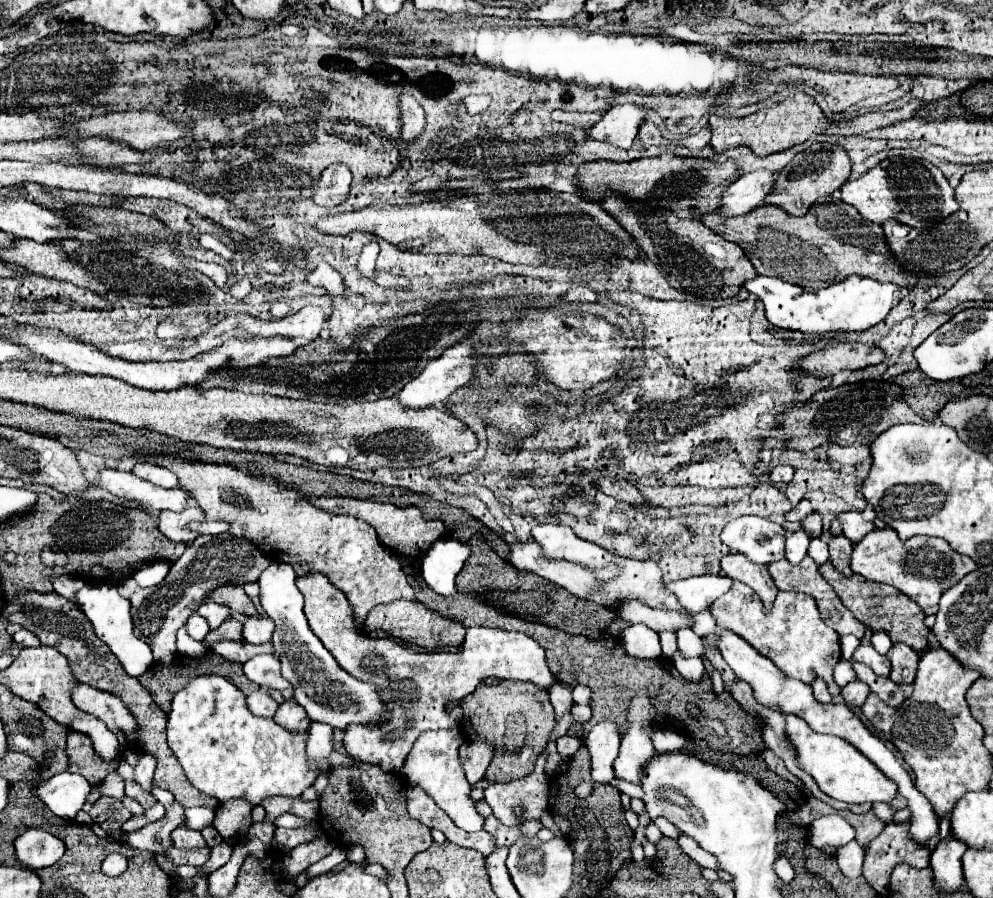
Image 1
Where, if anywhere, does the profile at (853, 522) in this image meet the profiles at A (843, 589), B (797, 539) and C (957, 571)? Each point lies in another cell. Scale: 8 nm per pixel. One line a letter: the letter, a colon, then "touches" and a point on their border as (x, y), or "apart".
A: apart
B: apart
C: touches (865, 535)

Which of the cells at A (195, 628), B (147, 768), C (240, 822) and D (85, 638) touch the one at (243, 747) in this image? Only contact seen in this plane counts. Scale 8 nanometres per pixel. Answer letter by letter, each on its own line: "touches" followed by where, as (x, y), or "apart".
A: apart
B: apart
C: touches (239, 798)
D: touches (182, 768)

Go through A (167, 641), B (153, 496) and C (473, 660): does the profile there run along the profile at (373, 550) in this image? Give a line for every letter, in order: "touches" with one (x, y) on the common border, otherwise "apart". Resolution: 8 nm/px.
A: touches (252, 543)
B: touches (184, 489)
C: touches (341, 592)

